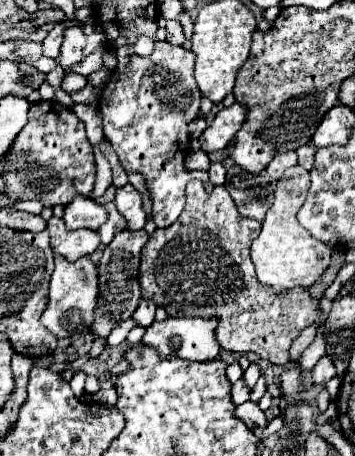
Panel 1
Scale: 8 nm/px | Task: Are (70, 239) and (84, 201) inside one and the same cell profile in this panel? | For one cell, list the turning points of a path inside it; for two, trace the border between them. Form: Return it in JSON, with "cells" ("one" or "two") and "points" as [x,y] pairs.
{"cells":"two","points":[[63,219],[65,226],[68,229],[89,229],[98,231]]}

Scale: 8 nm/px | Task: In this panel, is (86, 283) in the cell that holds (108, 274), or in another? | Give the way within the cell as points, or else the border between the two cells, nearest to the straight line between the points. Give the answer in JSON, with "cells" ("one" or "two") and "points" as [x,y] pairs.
{"cells":"two","points":[[89,334],[91,324],[93,323],[93,312],[95,311],[98,300],[98,272],[96,266]]}

